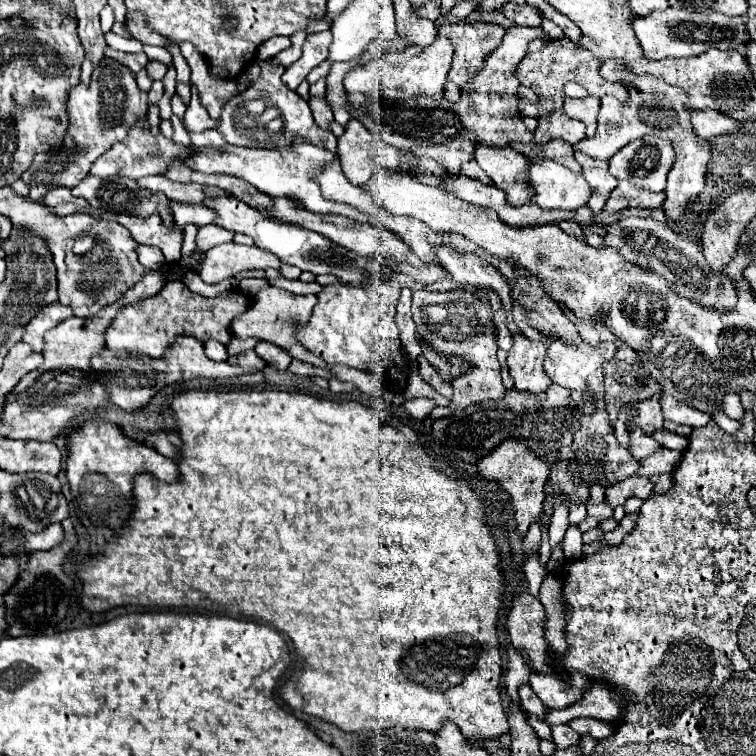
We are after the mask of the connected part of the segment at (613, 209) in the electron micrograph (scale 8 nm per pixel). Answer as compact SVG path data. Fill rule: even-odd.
M620 184L612 196L608 198L604 212L606 214L618 214L624 208L640 208L640 210L654 210L660 208L664 202L664 192L648 192L644 188L636 188L630 184Z

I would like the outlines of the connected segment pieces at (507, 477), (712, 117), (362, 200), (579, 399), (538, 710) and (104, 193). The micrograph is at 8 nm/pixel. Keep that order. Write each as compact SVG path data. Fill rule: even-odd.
M504 440L500 446L496 446L492 452L488 452L488 456L482 456L478 460L478 464L480 464L480 474L484 478L488 478L490 484L496 484L496 486L500 484L512 496L512 506L514 506L514 516L518 520L518 530L512 528L512 526L510 528L502 528L502 530L504 532L508 530L508 534L510 534L508 536L508 540L510 540L508 544L510 546L514 546L515 543L522 543L520 541L523 540L519 539L526 535L532 520L542 514L542 502L544 502L544 488L542 486L544 486L544 482L548 480L548 474L550 474L548 462L542 456L534 454L532 450L528 450L518 440Z
M690 110L690 120L692 120L692 130L700 140L712 140L722 134L732 134L738 132L744 124L736 124L730 116L724 116L722 112L712 112L708 110Z
M340 162L328 164L326 170L318 176L318 184L322 188L324 198L352 204L354 208L358 208L358 210L362 210L366 214L376 214L376 202L368 196L368 192L364 192L358 186L352 186L346 180L346 176L344 176L344 172L340 168Z
M550 340L548 342L548 356L544 358L544 372L548 374L550 380L556 384L568 388L572 394L572 404L578 410L604 410L606 400L604 400L604 374L602 374L602 364L606 360L604 354L614 354L616 346L612 342L604 342L600 346L590 346L582 344L582 348L576 346L566 346L560 340Z
M530 684L520 686L520 698L522 698L522 706L524 706L530 714L534 714L534 716L538 716L542 722L546 722L548 708L546 708L546 704L532 692Z
M86 176L76 188L72 188L74 196L82 196L88 200L88 204L92 208L100 208L100 210L108 210L114 214L130 214L130 216L150 216L150 214L160 214L162 216L162 224L172 228L174 226L174 214L170 208L170 202L166 200L166 196L160 196L160 192L148 192L148 188L140 188L136 180L128 180L128 178L96 178L96 176Z

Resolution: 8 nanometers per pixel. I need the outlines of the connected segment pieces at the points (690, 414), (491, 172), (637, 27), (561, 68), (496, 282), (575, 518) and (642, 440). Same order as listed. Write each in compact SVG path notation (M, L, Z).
M662 396L662 414L664 414L664 420L670 420L674 424L686 424L692 428L704 426L712 420L710 414L694 410L694 408L674 400L672 396Z
M476 146L474 160L488 174L492 184L506 194L510 206L522 206L532 200L532 192L528 188L528 158L510 146Z
M668 8L668 10L652 12L650 16L644 16L644 18L634 18L632 28L640 42L644 58L648 58L648 60L690 58L690 56L698 56L698 54L706 52L708 48L744 52L746 42L748 42L748 32L746 32L744 20L740 16L730 18L720 12L712 12L706 22L706 16L702 16L702 14Z
M562 38L562 40L552 40L552 42L548 42L548 46L546 46L544 50L540 50L540 52L536 52L536 54L528 54L528 56L520 62L516 74L518 74L518 80L521 85L535 92L538 96L538 102L533 104L525 103L524 98L523 101L520 100L520 92L518 92L520 114L524 116L533 114L531 116L539 118L545 113L561 109L565 97L564 87L568 82L580 84L582 88L586 88L586 92L588 92L590 96L602 98L602 96L610 94L610 96L614 96L614 98L618 98L618 100L626 100L626 98L628 98L628 90L622 88L622 84L604 80L604 78L600 76L600 64L602 64L600 58L596 60L596 58L594 58L590 52L586 52L582 46L578 46L578 44L574 44L574 42L566 40L566 38Z
M446 246L438 248L438 258L440 258L440 264L452 274L452 278L456 282L476 286L476 288L484 288L484 290L494 290L502 300L508 330L512 334L520 334L520 330L514 326L514 320L512 320L510 286L508 286L506 278L492 264L488 264L482 258L476 258L476 256L466 256L466 254L452 252Z
M574 504L570 508L570 524L572 526L578 526L582 520L586 520L586 516L588 516L588 512L586 512L584 504Z
M632 428L630 430L630 444L632 444L630 454L636 460L644 460L646 456L654 454L660 448L660 444L654 438L650 438L650 436L644 436L644 432L640 428Z

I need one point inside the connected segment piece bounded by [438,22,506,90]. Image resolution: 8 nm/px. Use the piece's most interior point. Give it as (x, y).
(473, 43)

